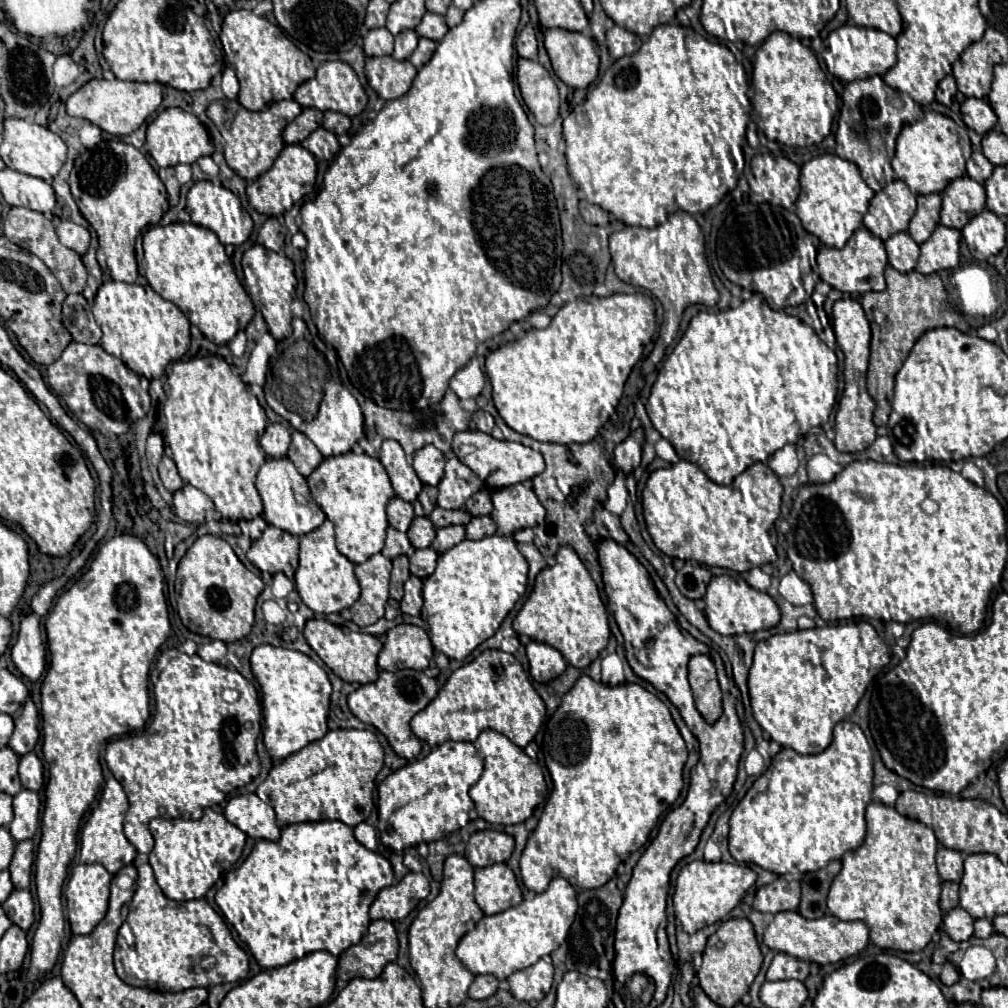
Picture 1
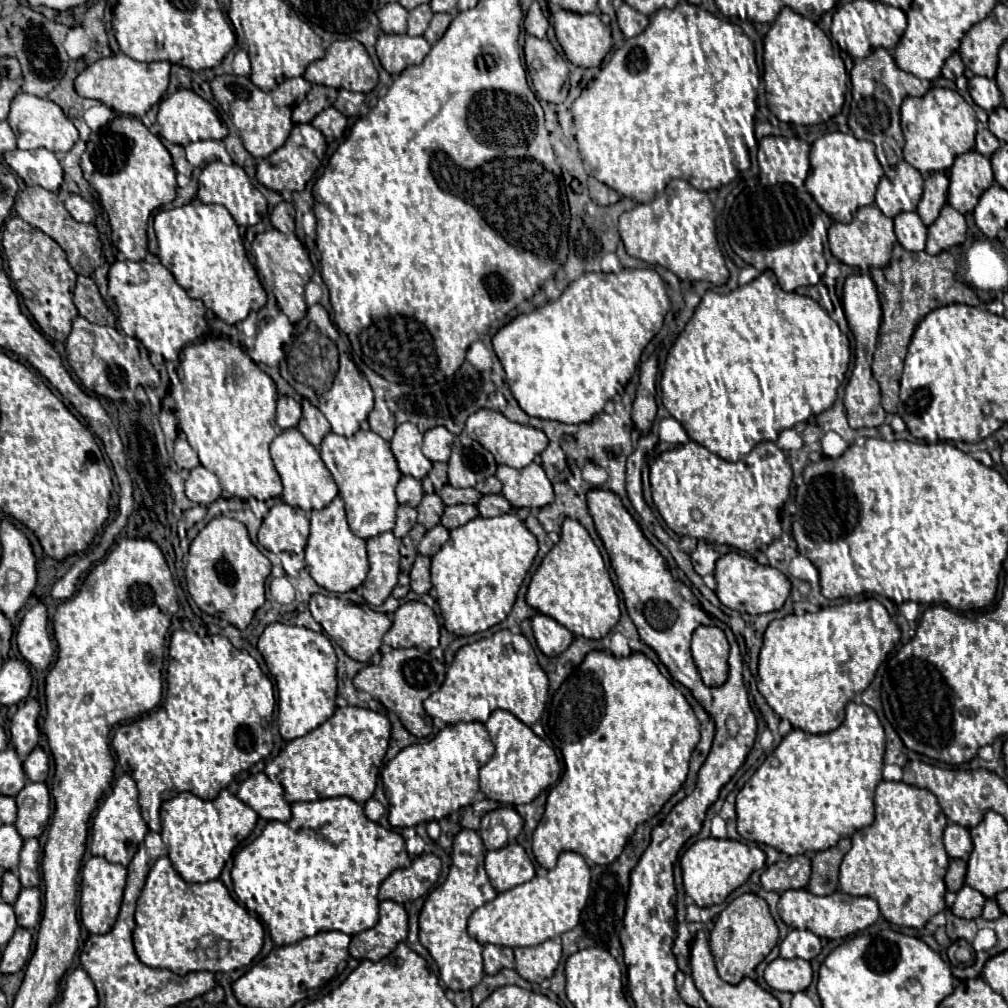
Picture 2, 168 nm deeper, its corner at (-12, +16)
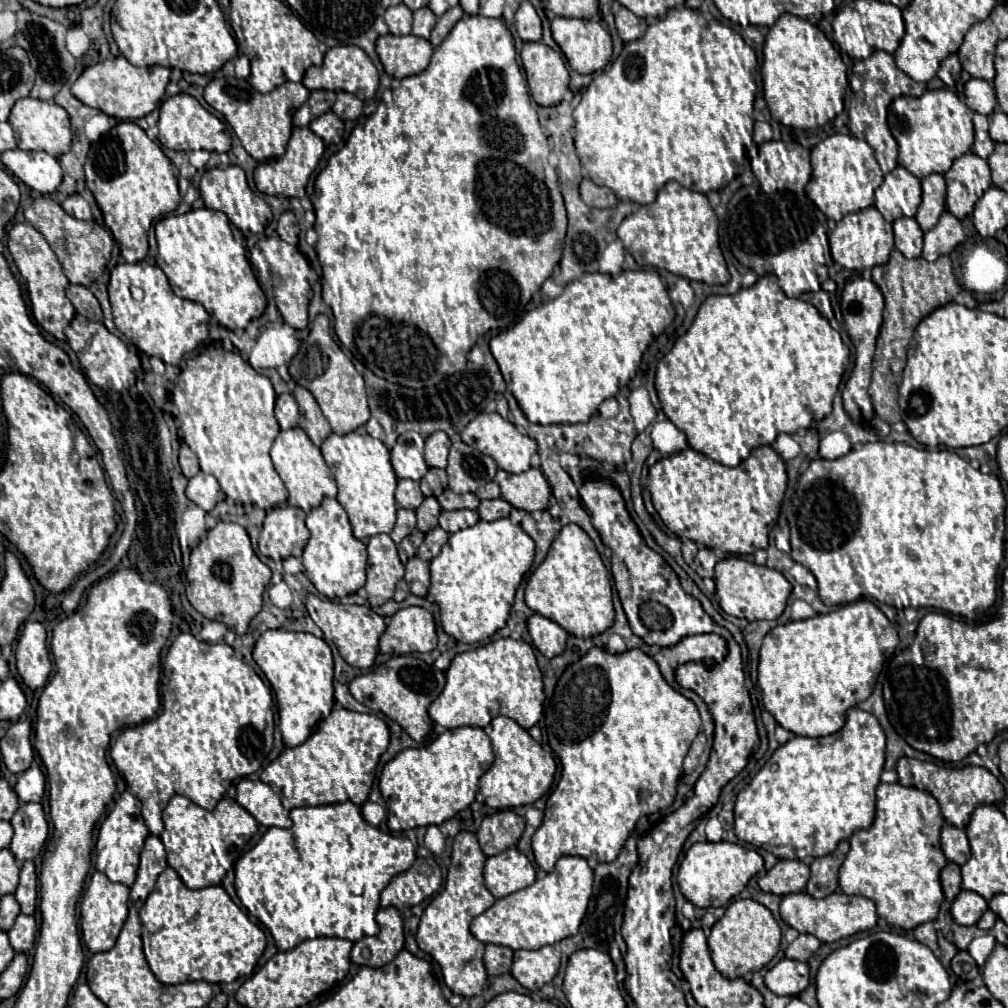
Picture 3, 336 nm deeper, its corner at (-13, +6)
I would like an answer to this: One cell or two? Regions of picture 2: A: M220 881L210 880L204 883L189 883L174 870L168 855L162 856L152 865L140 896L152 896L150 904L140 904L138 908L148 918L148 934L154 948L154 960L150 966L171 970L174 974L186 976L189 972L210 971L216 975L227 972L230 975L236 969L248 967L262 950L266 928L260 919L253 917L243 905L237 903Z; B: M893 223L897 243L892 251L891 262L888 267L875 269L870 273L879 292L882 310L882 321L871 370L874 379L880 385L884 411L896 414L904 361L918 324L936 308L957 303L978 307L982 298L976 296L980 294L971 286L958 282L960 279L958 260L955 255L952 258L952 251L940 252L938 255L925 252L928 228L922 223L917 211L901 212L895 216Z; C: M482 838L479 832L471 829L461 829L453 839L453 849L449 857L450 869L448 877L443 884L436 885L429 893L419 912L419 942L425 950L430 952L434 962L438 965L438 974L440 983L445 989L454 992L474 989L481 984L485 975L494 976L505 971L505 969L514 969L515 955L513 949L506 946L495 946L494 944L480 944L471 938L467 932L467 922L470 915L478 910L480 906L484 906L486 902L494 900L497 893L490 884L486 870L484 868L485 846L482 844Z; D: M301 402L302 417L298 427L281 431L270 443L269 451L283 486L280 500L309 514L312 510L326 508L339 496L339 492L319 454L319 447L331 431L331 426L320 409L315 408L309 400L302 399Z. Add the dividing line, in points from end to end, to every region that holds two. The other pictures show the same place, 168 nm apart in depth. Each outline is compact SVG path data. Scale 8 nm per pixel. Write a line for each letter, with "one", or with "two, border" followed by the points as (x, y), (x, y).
A: one
B: two, border (897, 243), (910, 251), (924, 251)
C: two, border (484, 945), (482, 968), (485, 974)
D: two, border (297, 428), (307, 439), (318, 449)

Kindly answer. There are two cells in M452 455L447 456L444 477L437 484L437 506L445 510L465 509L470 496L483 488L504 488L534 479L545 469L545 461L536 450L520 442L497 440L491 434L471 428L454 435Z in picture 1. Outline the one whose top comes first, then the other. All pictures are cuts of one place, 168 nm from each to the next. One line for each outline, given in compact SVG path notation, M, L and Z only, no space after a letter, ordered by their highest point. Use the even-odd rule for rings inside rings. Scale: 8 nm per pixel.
M475 428L457 432L453 437L451 451L452 455L456 455L476 473L480 481L483 481L484 488L489 490L524 483L526 480L534 479L534 476L538 476L545 469L545 461L540 452L520 442L497 440L491 434L485 434Z
M448 455L444 477L437 484L437 506L445 510L465 509L470 496L484 488L476 473L456 455Z

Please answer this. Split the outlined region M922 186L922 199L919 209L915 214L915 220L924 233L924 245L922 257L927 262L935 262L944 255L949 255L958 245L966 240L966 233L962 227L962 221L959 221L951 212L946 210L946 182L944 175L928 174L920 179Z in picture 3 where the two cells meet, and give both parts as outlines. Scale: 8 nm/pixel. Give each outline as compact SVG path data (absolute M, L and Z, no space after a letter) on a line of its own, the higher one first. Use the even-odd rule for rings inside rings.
M928 174L920 179L922 186L922 199L915 214L917 224L923 230L931 230L946 209L946 182L944 175Z
M945 209L935 226L924 233L922 257L926 258L927 262L935 262L941 256L954 251L966 237L962 221Z

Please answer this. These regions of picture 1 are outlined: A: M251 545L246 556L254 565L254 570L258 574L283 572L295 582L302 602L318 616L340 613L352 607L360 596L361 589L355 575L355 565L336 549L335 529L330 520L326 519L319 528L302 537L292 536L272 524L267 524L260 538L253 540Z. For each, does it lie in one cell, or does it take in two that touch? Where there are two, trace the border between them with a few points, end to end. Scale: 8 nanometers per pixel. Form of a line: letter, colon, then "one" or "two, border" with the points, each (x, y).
A: two, border (299, 537), (298, 564), (293, 573), (293, 579)

